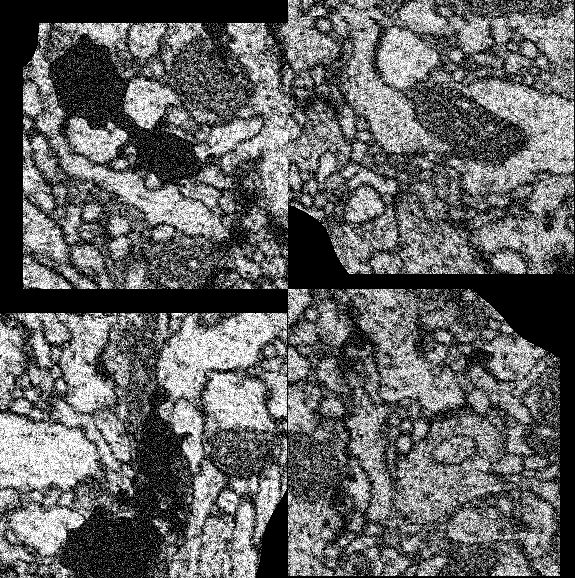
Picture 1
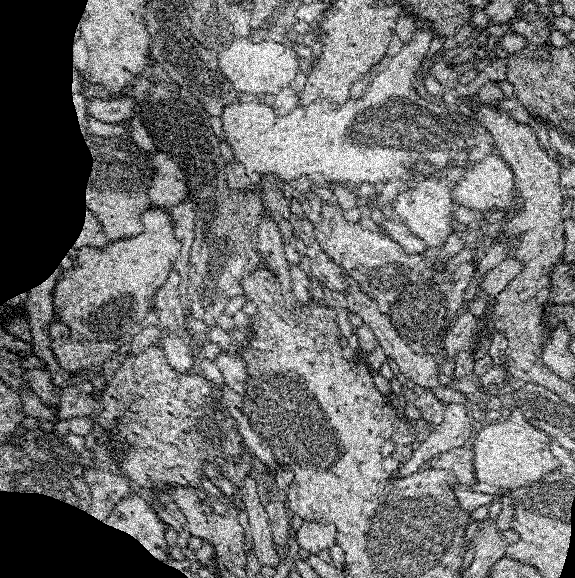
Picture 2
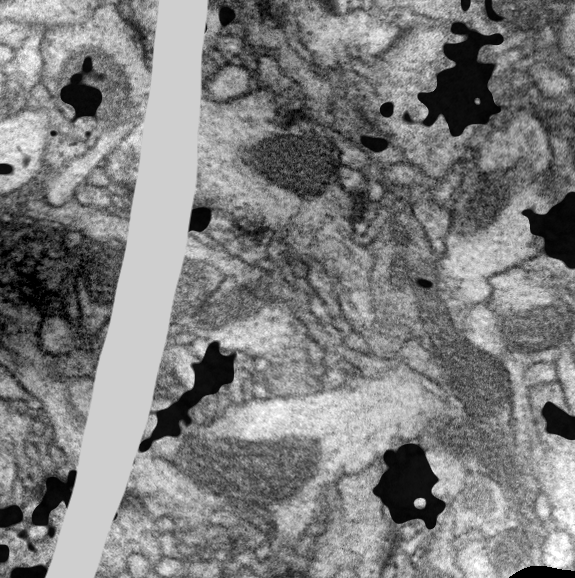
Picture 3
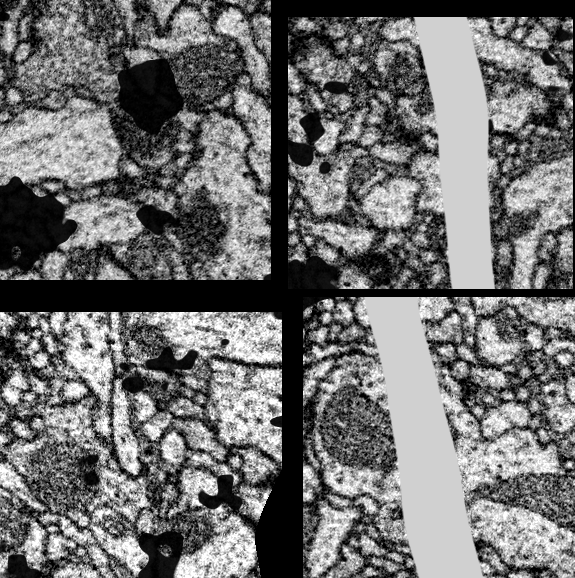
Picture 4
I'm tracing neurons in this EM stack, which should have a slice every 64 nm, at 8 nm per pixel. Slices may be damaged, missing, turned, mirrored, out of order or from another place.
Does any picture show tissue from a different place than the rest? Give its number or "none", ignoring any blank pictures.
none

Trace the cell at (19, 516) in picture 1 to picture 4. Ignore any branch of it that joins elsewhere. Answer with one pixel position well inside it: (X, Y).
(103, 221)

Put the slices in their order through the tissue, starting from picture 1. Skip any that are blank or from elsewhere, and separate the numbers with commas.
1, 3, 2, 4

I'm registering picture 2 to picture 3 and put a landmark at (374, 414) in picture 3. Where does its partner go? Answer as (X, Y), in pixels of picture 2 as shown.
(291, 140)

